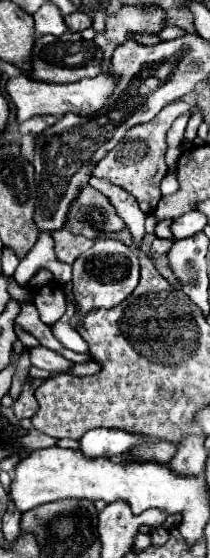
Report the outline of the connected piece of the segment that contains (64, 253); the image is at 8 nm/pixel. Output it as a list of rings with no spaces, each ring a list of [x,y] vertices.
[[[66,229],[52,233],[54,241],[56,241],[56,257],[58,261],[64,261],[68,265],[72,265],[76,261],[76,257],[80,253],[84,253],[86,249],[90,249],[94,245],[94,241],[82,237],[82,235],[74,235]]]

